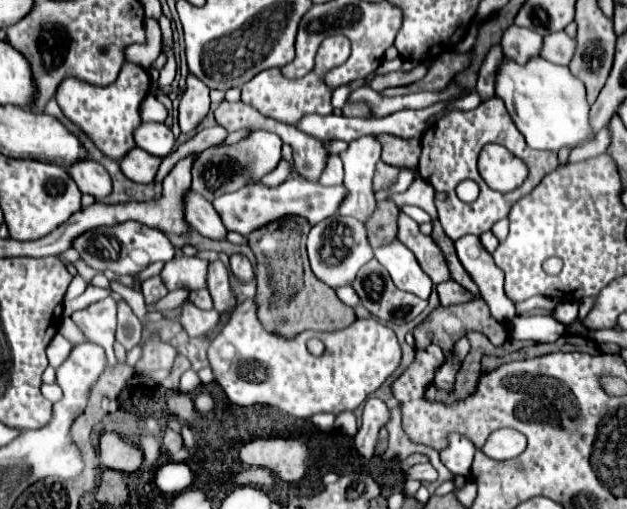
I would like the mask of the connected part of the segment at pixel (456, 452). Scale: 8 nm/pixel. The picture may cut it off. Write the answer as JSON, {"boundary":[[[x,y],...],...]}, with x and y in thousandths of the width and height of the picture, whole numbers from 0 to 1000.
{"boundary":[[[719,851],[713,859],[713,878],[703,882],[703,906],[722,933],[745,937],[751,925],[751,906],[758,890],[761,890],[761,878],[751,866],[745,866],[742,855]]]}

